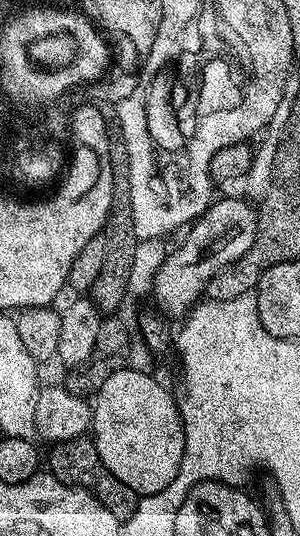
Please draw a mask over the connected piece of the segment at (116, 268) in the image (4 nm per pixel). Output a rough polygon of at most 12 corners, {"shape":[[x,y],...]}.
{"shape":[[118,105],[98,108],[106,123],[112,210],[106,259],[90,300],[112,315],[129,296],[136,236],[130,159]]}

